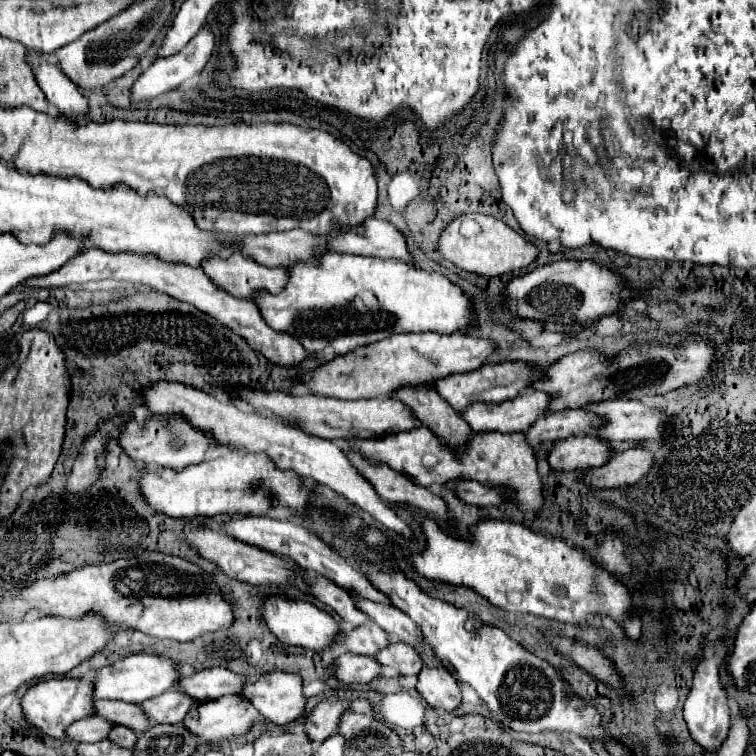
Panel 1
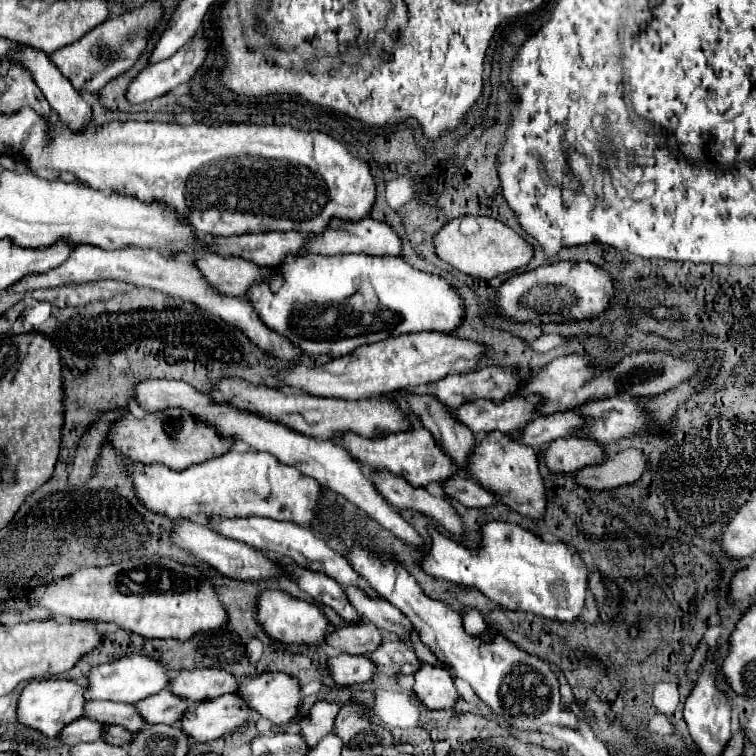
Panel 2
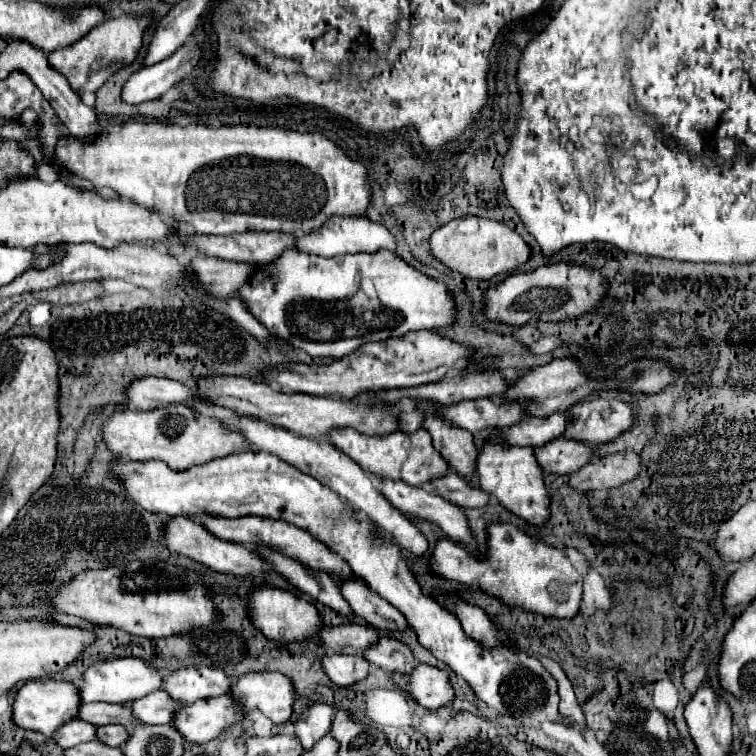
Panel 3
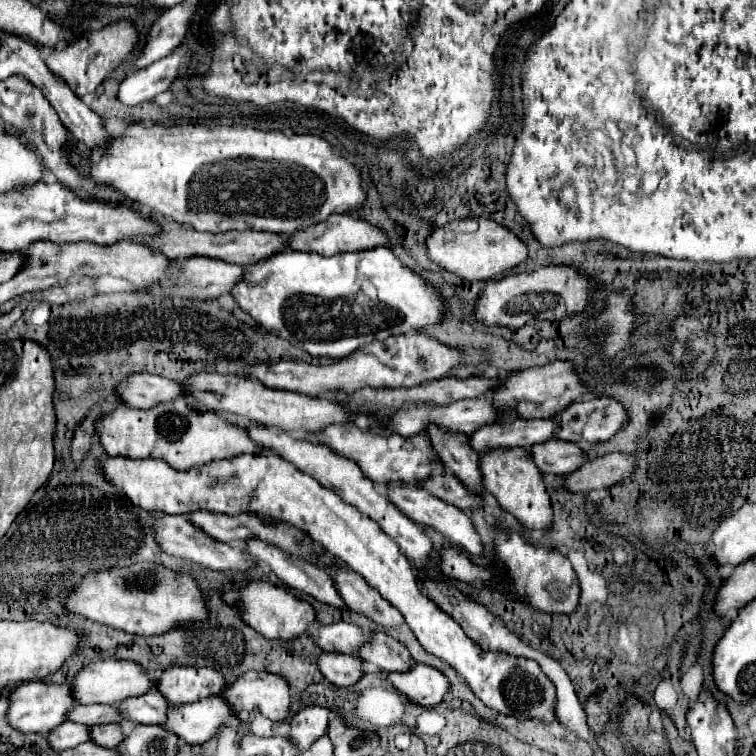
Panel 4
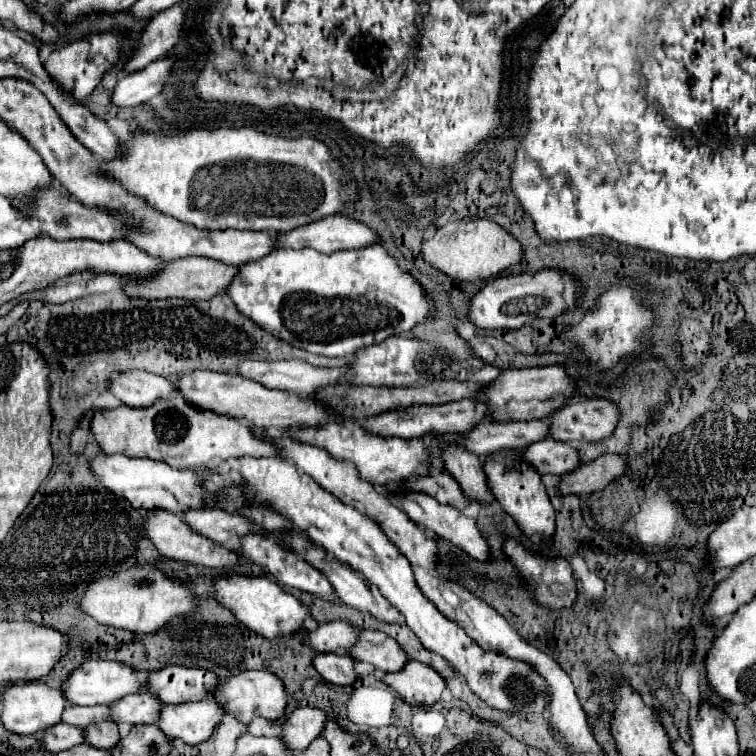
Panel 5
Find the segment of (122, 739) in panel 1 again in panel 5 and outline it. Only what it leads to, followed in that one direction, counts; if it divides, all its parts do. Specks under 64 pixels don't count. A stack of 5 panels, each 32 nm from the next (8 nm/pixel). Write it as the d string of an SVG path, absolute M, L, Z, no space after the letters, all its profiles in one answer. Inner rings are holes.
M102 720L102 722L90 724L88 728L84 728L84 742L94 746L94 748L110 750L116 746L118 740L120 740L118 726L110 720Z

